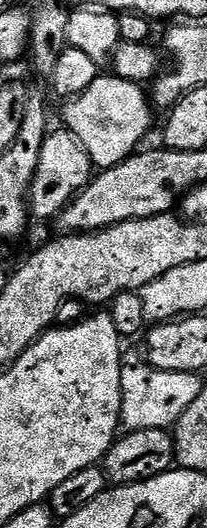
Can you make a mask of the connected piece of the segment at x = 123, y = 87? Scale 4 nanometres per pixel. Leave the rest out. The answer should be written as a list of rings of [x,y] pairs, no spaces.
[[[112,73],[98,74],[85,92],[70,98],[64,105],[64,126],[87,149],[97,169],[114,167],[128,159],[144,144],[141,142],[145,134],[153,127],[155,107],[146,88]]]

